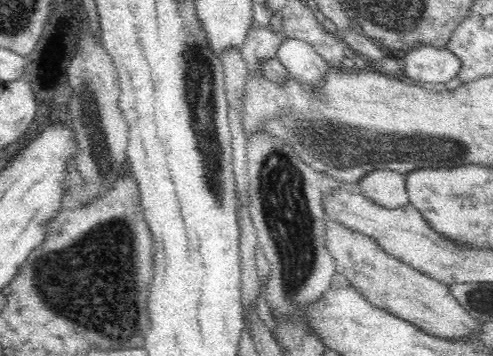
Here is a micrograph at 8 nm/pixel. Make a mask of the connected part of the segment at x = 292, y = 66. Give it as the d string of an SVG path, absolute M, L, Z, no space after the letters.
M286 39L278 48L277 59L285 66L290 77L297 79L304 87L314 87L329 73L329 66L323 57L306 41Z

